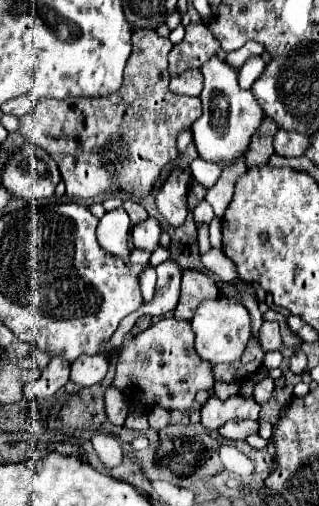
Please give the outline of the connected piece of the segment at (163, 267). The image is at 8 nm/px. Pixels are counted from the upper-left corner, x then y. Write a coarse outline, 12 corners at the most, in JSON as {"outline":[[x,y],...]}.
{"outline":[[168,259],[156,267],[156,293],[136,313],[164,315],[178,305],[182,269]]}

